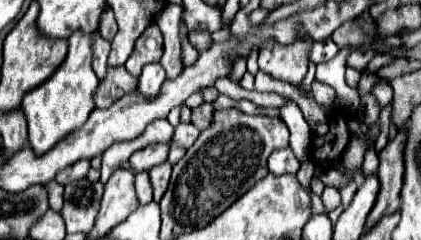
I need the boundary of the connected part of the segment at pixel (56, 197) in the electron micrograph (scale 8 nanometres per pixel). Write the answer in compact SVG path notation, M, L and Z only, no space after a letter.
M50 180L50 184L46 184L48 188L48 194L50 194L50 208L52 210L60 210L62 208L62 192L64 192L64 186L58 184L56 180Z

